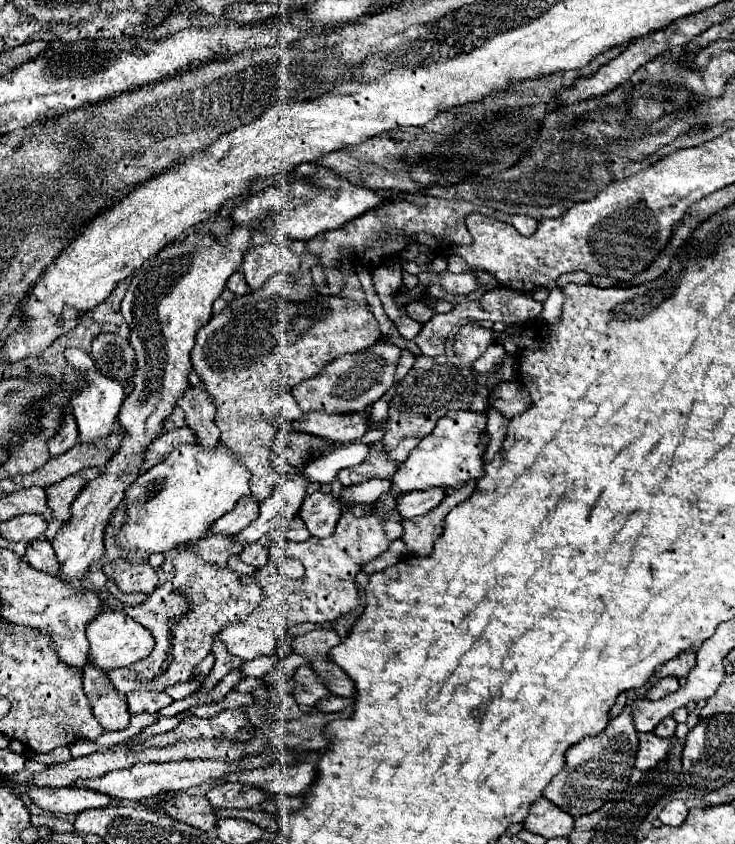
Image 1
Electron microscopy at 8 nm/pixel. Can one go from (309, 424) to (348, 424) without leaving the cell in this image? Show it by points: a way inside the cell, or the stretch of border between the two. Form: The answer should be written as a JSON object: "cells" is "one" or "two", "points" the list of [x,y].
{"cells":"one","points":[[334,426]]}

